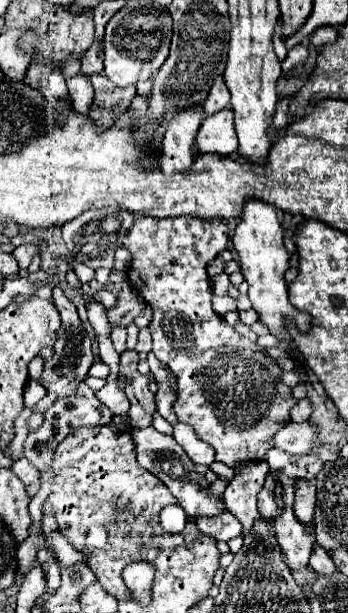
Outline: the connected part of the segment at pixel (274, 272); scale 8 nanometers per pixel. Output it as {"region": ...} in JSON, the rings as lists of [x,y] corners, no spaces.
{"region":[[[247,203],[243,209],[243,217],[233,233],[233,247],[239,255],[239,265],[245,281],[249,283],[249,301],[253,309],[259,313],[259,321],[269,329],[273,337],[279,339],[283,347],[287,347],[289,359],[295,363],[295,371],[303,369],[303,357],[297,351],[297,343],[293,341],[289,333],[287,319],[291,319],[301,335],[309,333],[313,317],[309,313],[299,311],[291,305],[289,293],[287,293],[287,281],[285,271],[289,269],[289,253],[283,245],[283,229],[277,217],[277,209],[267,203]]]}

